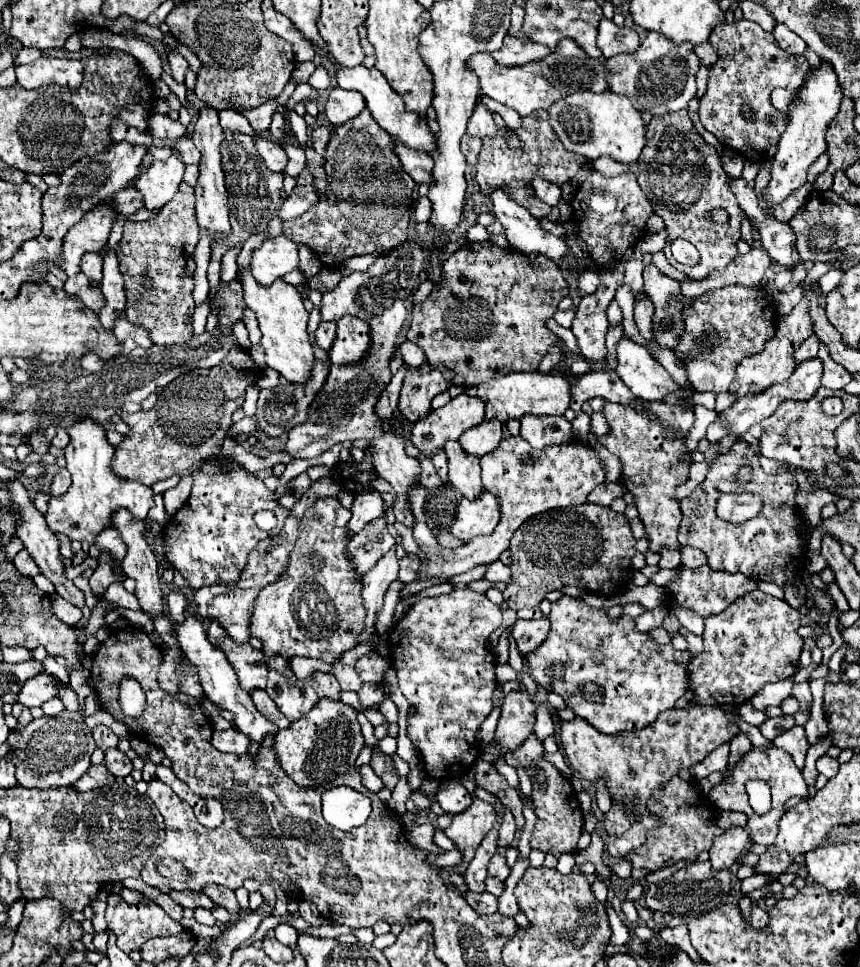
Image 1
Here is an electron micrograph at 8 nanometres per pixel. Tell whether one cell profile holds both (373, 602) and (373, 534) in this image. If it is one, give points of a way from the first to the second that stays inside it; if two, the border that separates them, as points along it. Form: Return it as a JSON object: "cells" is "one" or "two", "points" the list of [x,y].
{"cells":"two","points":[[360,580],[370,570],[370,567],[375,566],[377,560],[379,560],[381,556],[387,554],[389,550],[392,550],[396,546]]}

